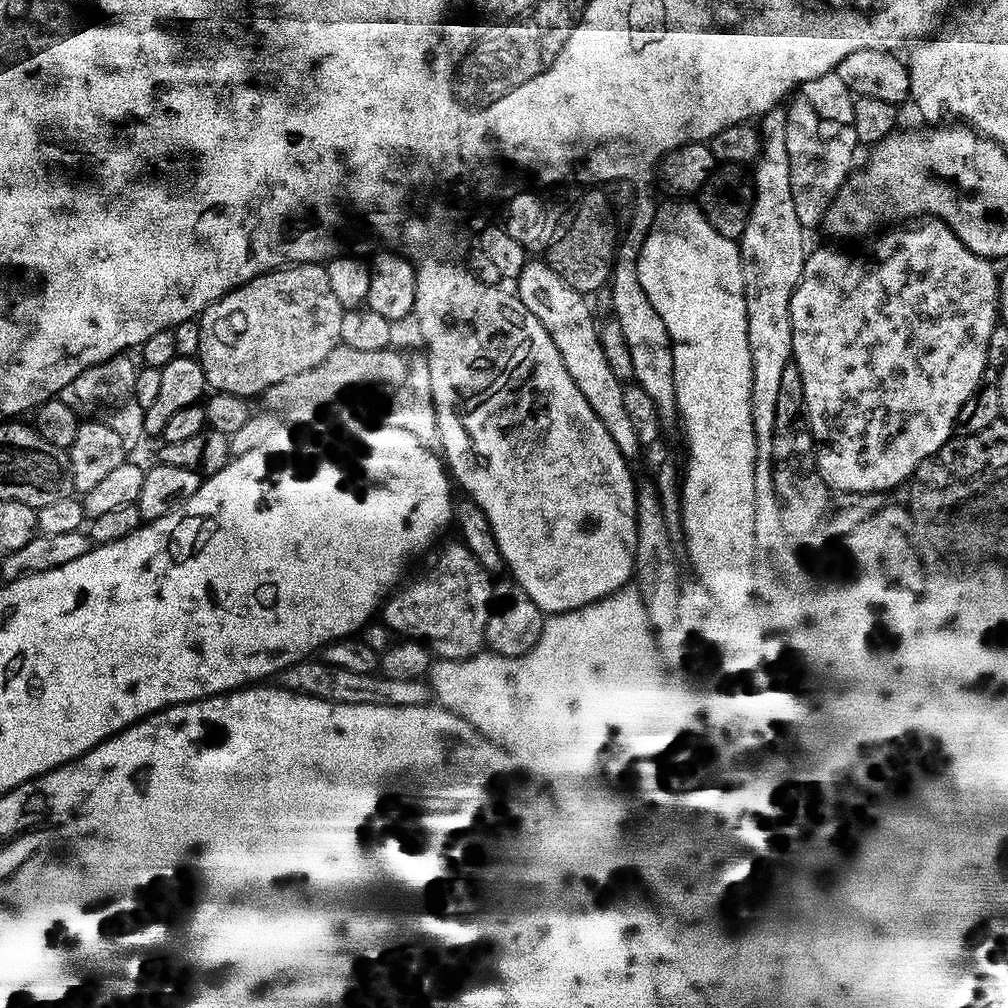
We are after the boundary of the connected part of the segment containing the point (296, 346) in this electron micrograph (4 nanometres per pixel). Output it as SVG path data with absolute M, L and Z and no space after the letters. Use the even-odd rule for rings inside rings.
M320 262L276 268L238 286L221 300L214 301L198 317L198 359L206 374L208 388L245 398L259 397L270 386L274 386L274 382L283 382L286 378L294 378L294 374L302 374L302 370L310 370L310 366L318 366L318 362L322 362L322 358L326 358L326 354L330 354L330 350L341 343L341 323L345 311L332 293L324 264Z

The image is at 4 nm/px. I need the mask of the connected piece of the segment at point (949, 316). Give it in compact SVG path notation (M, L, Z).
M924 218L919 222L909 223L907 226L896 226L885 236L877 235L872 245L865 252L843 252L840 248L816 248L807 253L804 257L804 269L802 270L802 278L798 282L798 286L794 290L794 298L790 298L790 322L792 323L792 359L802 374L802 390L804 391L804 406L806 409L806 419L809 428L812 429L812 441L816 443L816 465L822 474L824 481L828 483L829 489L833 493L837 492L882 492L887 493L888 488L896 488L900 483L907 481L912 473L916 471L916 467L920 465L926 458L930 458L946 441L952 439L954 429L956 427L956 419L958 418L958 410L962 410L962 406L966 402L966 398L970 398L970 394L974 394L976 389L980 387L985 379L984 372L988 368L988 347L990 346L990 334L994 334L998 317L1000 314L1000 278L998 268L995 268L993 261L987 256L979 256L974 254L974 250L970 250L958 238L958 234L954 234L954 230L950 230L950 226L946 226L941 220L935 218Z

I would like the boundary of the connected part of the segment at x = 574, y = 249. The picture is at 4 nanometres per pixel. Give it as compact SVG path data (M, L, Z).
M588 192L581 200L579 197L566 227L548 245L546 259L549 266L558 270L558 275L564 281L574 286L574 290L595 294L612 279L617 243L618 227L611 198L604 192Z

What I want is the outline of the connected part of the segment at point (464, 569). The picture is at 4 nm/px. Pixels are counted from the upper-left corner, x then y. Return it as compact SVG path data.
M455 543L446 545L437 554L436 568L397 587L382 604L383 623L397 637L419 640L441 660L465 660L485 651L486 622L494 603L493 577L464 543Z

